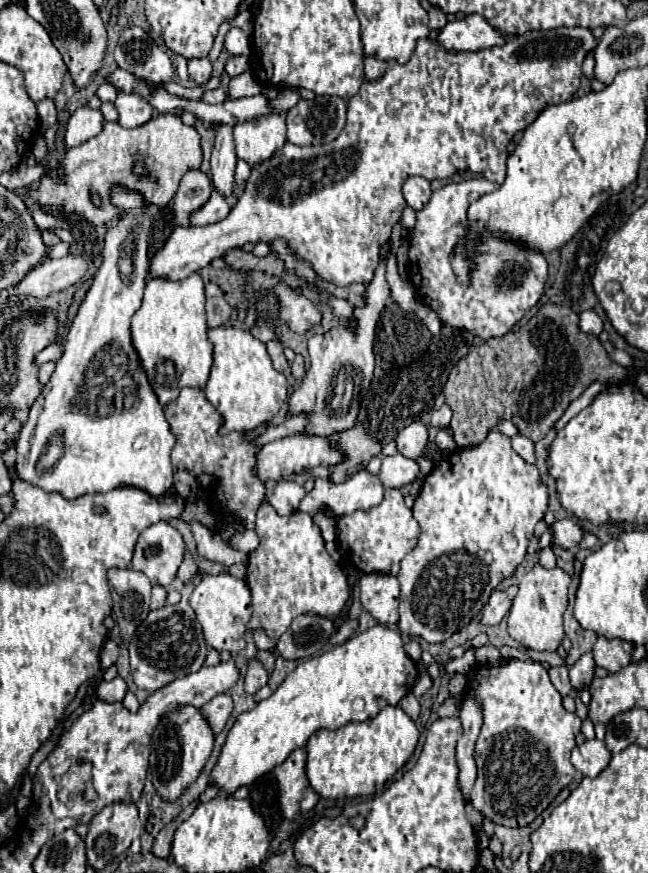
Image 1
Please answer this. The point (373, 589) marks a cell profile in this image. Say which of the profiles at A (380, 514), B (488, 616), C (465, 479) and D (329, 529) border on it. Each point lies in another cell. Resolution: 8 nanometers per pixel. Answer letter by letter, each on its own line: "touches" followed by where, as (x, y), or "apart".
A: touches (380, 572)
B: apart
C: touches (398, 600)
D: apart

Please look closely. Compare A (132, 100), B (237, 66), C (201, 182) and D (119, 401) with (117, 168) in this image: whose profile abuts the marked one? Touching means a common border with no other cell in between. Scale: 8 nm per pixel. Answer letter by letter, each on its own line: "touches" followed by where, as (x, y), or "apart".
A: touches (136, 126)
B: apart
C: touches (179, 182)
D: touches (122, 208)

